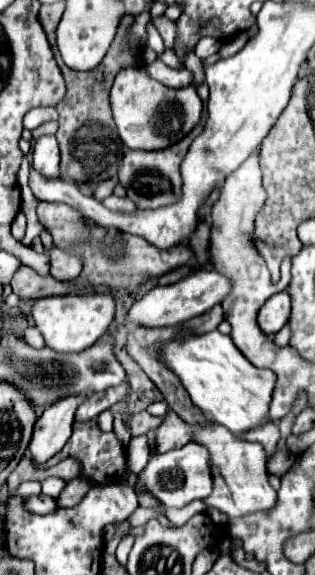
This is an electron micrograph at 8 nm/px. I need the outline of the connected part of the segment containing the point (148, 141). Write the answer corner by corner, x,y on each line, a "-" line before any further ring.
145,67
123,69
111,87
111,109
119,129
119,137
131,149
165,149
181,141
201,119
203,103
193,85
183,89
169,89
151,79

